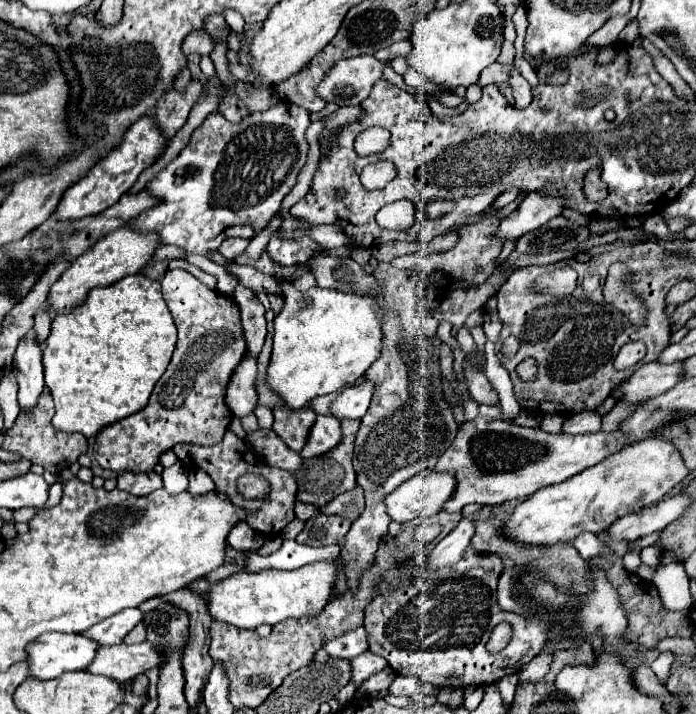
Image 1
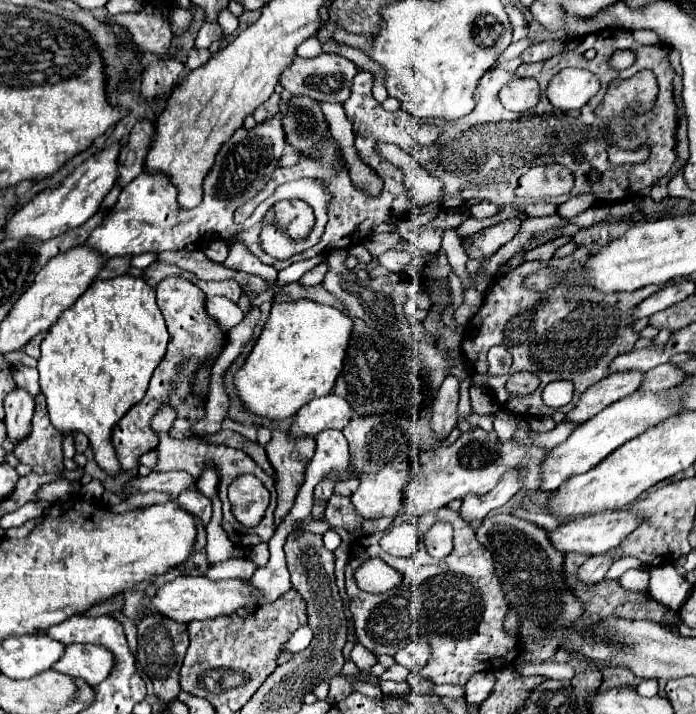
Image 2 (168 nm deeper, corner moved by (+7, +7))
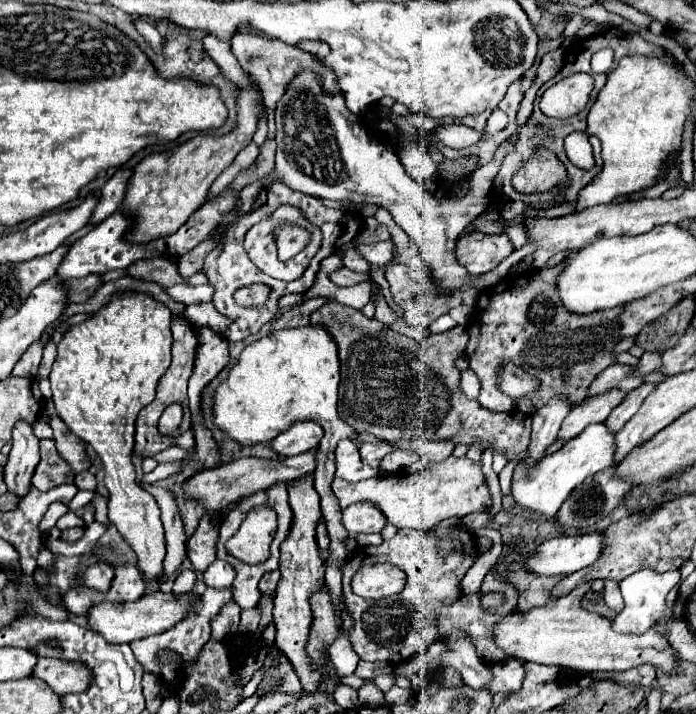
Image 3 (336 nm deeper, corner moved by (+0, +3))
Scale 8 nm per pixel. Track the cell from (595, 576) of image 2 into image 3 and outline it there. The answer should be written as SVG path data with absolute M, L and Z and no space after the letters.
M586 582L552 604L532 608L528 612L514 610L492 626L492 638L506 658L518 658L536 664L556 664L580 672L624 672L640 664L652 664L664 672L676 668L676 654L668 640L654 628L642 636L612 632L612 622L600 614L592 614L580 606L582 597L591 591L591 582Z

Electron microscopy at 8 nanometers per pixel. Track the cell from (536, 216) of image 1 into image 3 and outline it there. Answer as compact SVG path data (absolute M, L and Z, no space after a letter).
M472 232L458 240L456 258L472 274L484 274L496 268L514 250L506 234Z

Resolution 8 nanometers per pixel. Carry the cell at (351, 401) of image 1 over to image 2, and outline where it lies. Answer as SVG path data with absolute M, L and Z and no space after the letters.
M331 392L327 396L315 398L309 404L305 404L297 412L297 418L289 432L293 438L301 438L303 434L315 436L325 428L343 430L345 424L351 422L351 414L353 414L353 408L349 400Z

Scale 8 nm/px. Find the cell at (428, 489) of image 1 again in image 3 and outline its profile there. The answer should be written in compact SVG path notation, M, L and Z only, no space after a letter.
M352 504L342 510L342 526L348 530L350 536L380 532L384 524L384 516L380 516L380 512L372 508L372 504Z

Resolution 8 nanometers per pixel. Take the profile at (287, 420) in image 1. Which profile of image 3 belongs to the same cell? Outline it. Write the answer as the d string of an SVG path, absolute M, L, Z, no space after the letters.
M304 476L304 488L296 492L292 484L288 486L290 504L294 512L294 524L288 540L284 542L284 548L280 550L280 584L274 596L274 624L276 624L276 644L278 648L292 660L292 666L296 668L296 674L302 682L302 688L306 694L320 692L320 686L324 678L336 678L336 672L326 662L324 666L318 666L312 662L312 658L306 652L310 628L312 628L312 606L310 596L320 590L324 584L324 560L320 558L320 550L316 548L316 522L320 520L320 496L314 490L314 478Z

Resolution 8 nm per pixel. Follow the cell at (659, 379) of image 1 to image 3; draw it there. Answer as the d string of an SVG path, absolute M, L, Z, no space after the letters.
M604 392L600 396L586 398L578 406L572 408L572 412L564 418L562 428L558 432L558 440L572 440L576 438L588 424L600 424L606 420L606 416L624 400L626 392Z

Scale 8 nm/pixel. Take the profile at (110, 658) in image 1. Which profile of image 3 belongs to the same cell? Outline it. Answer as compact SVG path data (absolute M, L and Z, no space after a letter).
M38 658L32 676L46 682L56 694L80 692L84 684L88 684L88 668L80 668L80 664L68 664L64 660Z

